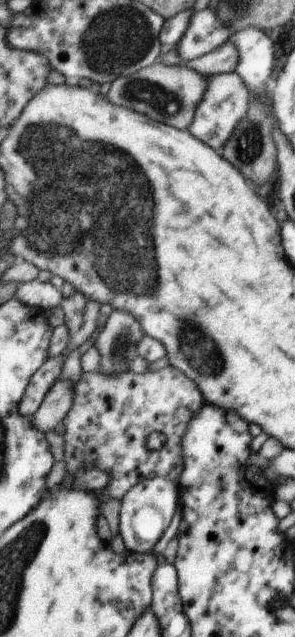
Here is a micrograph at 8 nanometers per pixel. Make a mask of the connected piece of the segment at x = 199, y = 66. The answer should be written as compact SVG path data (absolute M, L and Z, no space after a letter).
M228 40L211 53L187 62L185 67L189 67L202 76L216 76L217 74L235 72L237 64L236 47L232 41Z

